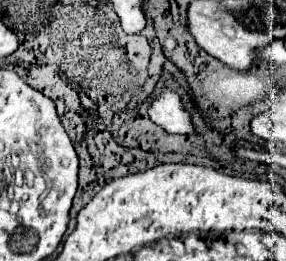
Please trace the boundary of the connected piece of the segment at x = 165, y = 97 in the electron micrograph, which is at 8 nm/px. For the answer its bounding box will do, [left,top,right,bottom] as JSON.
[150,90,194,134]

